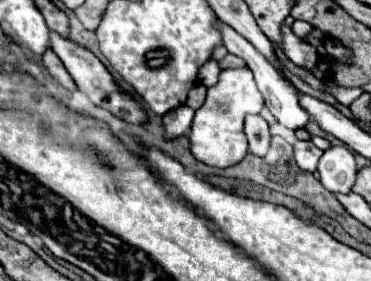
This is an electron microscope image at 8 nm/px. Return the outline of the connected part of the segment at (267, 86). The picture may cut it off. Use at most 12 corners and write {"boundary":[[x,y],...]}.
{"boundary":[[219,23],[227,51],[245,59],[265,107],[289,129],[309,117],[295,89],[245,37]]}

